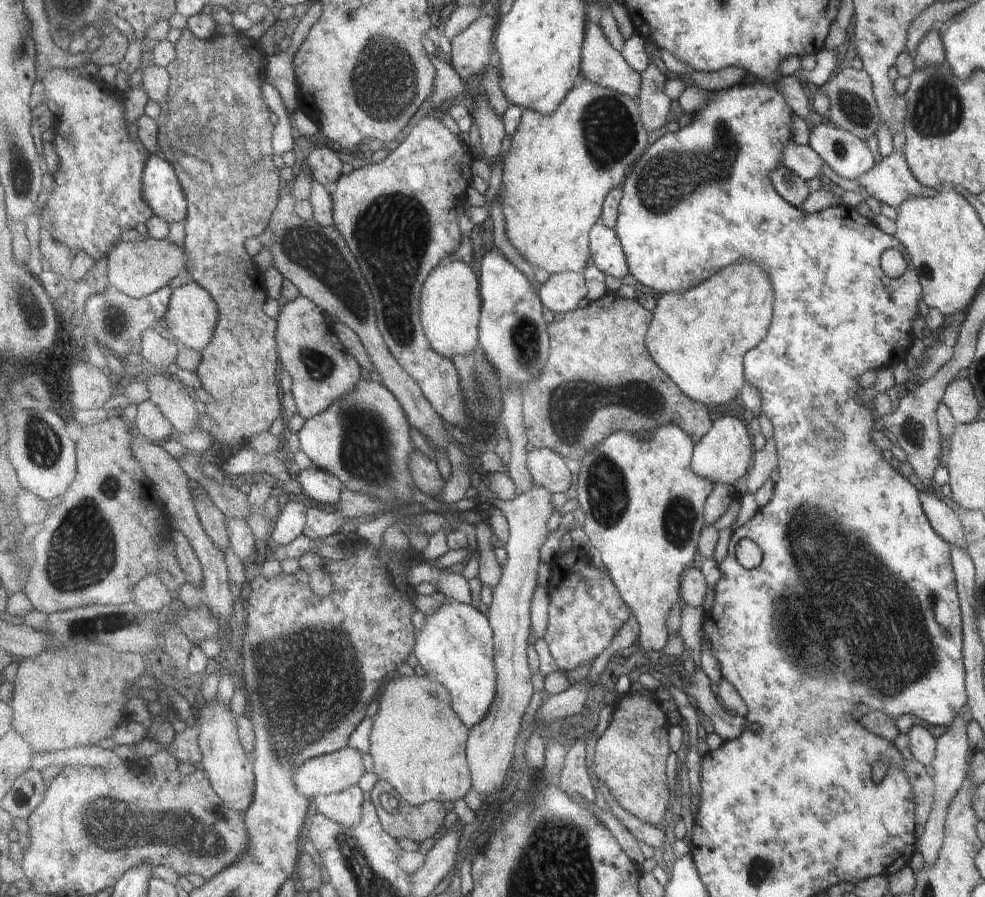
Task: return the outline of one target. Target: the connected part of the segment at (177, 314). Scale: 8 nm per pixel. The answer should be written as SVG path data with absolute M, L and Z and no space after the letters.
M185 279L183 285L173 289L166 322L169 332L185 347L201 353L216 335L216 328L220 322L220 308L214 296L206 288L195 280Z

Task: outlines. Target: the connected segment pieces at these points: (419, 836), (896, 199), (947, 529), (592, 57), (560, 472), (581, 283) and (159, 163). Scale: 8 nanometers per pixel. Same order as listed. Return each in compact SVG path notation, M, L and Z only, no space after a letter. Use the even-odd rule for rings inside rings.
M381 779L377 780L371 790L371 800L376 805L385 830L398 839L410 838L420 843L429 838L436 839L443 831L447 808L442 802L429 801L423 806L414 807L397 794L397 789L392 784ZM383 794L392 794L397 798L399 806L395 814L389 814L383 808Z
M895 149L856 180L869 196L895 210L909 197L930 197L938 191L921 186L910 173L904 153Z
M918 491L918 499L933 532L950 548L965 549L966 552L962 526L955 513L943 500L935 497L934 492Z
M590 19L586 22L581 68L585 79L602 87L633 98L640 93L641 74L612 45L600 23Z
M533 448L528 453L528 469L535 484L547 487L552 493L566 493L573 484L573 476L565 460L550 448Z
M567 271L555 273L538 292L543 304L553 313L565 314L577 309L588 296L588 284L584 273Z
M161 154L148 158L142 178L144 199L168 223L188 218L188 197L173 165Z

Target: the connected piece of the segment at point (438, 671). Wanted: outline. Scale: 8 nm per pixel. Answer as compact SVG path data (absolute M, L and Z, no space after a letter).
M447 596L445 599L434 613L425 616L424 625L416 632L414 655L427 676L449 689L453 708L472 729L488 716L496 699L494 630L489 617L473 606Z

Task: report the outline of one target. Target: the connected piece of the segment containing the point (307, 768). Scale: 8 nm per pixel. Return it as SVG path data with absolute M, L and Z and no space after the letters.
M347 746L310 758L296 766L294 783L309 798L341 792L363 778L365 766L361 756L362 752Z

